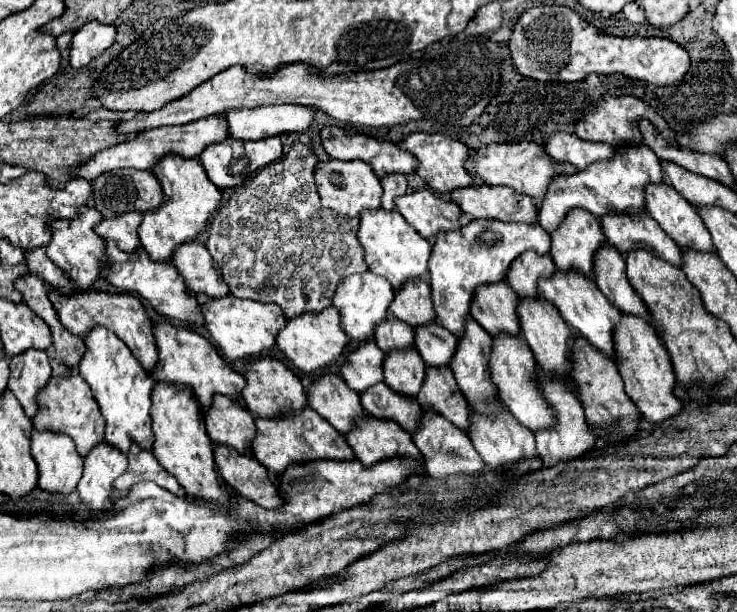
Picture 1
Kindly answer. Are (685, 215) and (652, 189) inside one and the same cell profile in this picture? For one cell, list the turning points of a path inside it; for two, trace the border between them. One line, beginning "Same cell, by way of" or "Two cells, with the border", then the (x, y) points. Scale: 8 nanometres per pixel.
Same cell, by way of (670, 202)

